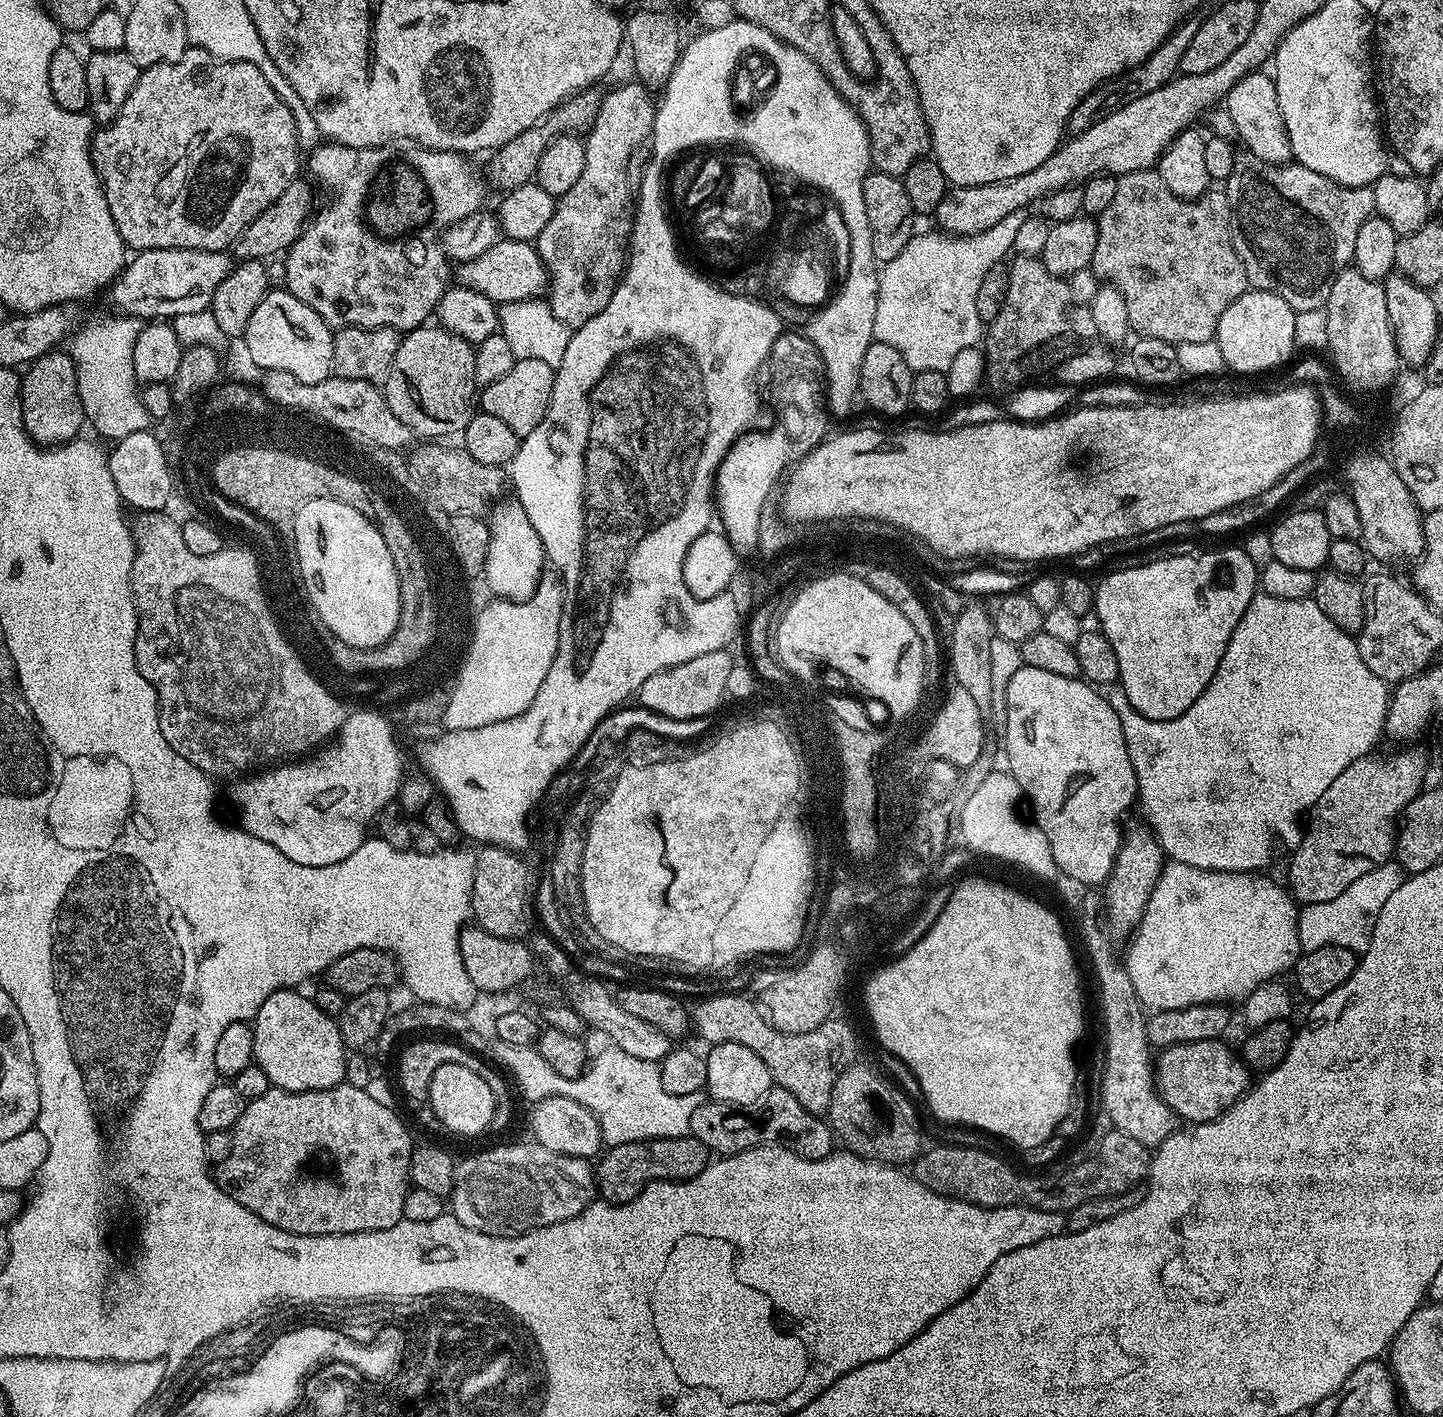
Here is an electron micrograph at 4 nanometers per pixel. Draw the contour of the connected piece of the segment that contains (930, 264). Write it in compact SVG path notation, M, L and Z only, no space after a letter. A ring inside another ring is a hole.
M1024 212L1006 214L998 226L990 226L990 230L982 230L973 236L954 236L943 230L924 232L913 235L906 246L902 246L902 254L889 264L883 265L880 272L878 298L874 302L873 337L886 346L894 346L906 358L913 373L926 370L938 370L947 373L950 362L962 354L962 350L977 347L982 340L982 323L977 313L978 288L982 278L995 263L1003 261L1007 252L1014 249L1014 238L1022 227Z

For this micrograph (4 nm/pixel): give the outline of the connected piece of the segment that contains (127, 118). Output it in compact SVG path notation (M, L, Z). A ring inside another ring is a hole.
M191 46L184 51L182 58L169 64L155 64L141 71L138 82L130 90L126 102L122 102L122 110L118 110L111 124L97 127L93 131L90 155L100 180L100 189L106 198L106 206L110 206L110 218L114 218L114 226L118 226L118 234L129 249L142 252L159 248L185 248L203 252L231 249L236 239L244 235L246 226L250 226L250 222L254 222L262 210L269 208L284 193L286 186L297 179L299 172L296 171L302 168L302 149L296 139L294 116L286 102L274 94L274 86L266 82L262 70L250 62L223 60L206 50Z

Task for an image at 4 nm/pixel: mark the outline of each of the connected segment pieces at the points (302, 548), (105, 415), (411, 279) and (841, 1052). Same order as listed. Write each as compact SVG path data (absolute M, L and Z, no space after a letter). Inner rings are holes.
M307 504L293 523L295 540L294 557L298 565L298 576L302 588L308 591L310 605L339 640L355 648L376 648L388 641L388 632L396 624L396 576L392 576L390 553L384 552L385 545L376 531L360 520L352 507L341 504Z
M112 314L104 325L92 324L71 337L70 355L76 363L78 394L82 398L85 421L93 424L110 442L150 428L150 418L140 401L140 388L134 372L134 338L138 338L141 327L137 317Z
M331 142L317 144L315 148L307 153L306 172L308 168L309 174L307 173L307 175L313 181L321 180L324 183L325 190L332 197L321 208L319 205L311 213L308 223L304 226L304 231L286 250L286 255L283 257L283 259L285 258L283 287L290 294L294 294L294 298L298 298L298 302L306 302L306 306L310 306L310 310L314 310L314 314L318 314L328 323L328 327L333 330L341 328L395 328L397 332L403 334L413 332L415 328L427 325L430 317L436 311L444 289L449 287L450 284L450 280L448 280L448 264L450 265L450 260L440 241L442 233L450 225L465 220L467 216L473 216L475 212L481 211L483 205L480 203L484 200L485 185L482 183L481 173L479 176L476 173L475 166L468 160L471 159L462 152L439 152L433 148L422 148L419 144L411 142L373 144L370 148L351 148L345 144Z
M709 995L695 1009L691 1009L691 1027L705 1040L705 1045L738 1042L750 1046L770 1070L775 1087L790 1090L806 1110L817 1114L827 1113L830 1094L837 1075L846 1071L857 1059L856 1032L844 1020L830 1018L814 1030L790 1034L778 1030L759 1007L744 996Z

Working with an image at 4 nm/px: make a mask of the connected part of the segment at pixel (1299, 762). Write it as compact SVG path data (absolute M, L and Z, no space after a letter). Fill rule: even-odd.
M1258 594L1250 606L1246 606L1246 614L1242 614L1242 622L1238 622L1226 646L1226 654L1222 654L1222 662L1218 662L1218 670L1214 670L1214 678L1210 678L1206 690L1190 710L1169 720L1151 720L1130 706L1130 698L1126 698L1123 688L1113 687L1107 697L1110 706L1114 706L1114 714L1118 714L1118 722L1122 722L1122 734L1126 734L1126 750L1130 750L1130 762L1136 775L1138 804L1144 807L1148 815L1147 827L1154 833L1165 857L1177 864L1198 866L1198 870L1236 872L1236 860L1264 860L1264 840L1268 840L1272 832L1284 832L1284 836L1288 836L1288 808L1302 808L1307 813L1346 766L1375 749L1372 747L1382 740L1390 688L1378 674L1374 674L1374 670L1370 670L1370 666L1366 666L1366 662L1362 662L1353 633L1334 626L1315 600L1283 600Z

